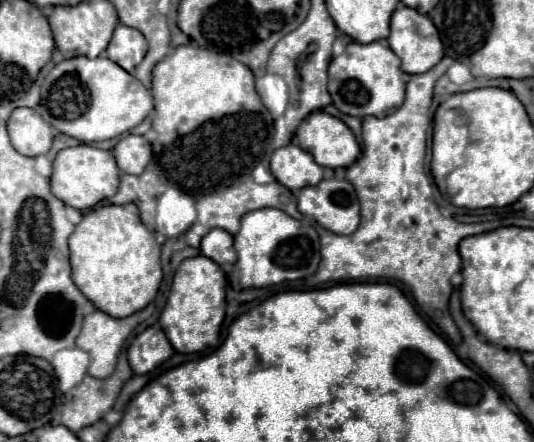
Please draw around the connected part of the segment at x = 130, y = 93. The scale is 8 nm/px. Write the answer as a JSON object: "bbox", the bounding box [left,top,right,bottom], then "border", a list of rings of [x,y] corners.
{"bbox":[38,58,152,142],"border":[[[70,58],[56,64],[42,84],[42,102],[38,114],[62,134],[80,142],[100,142],[116,138],[138,126],[152,110],[152,92],[132,74],[120,70],[108,58]]]}

